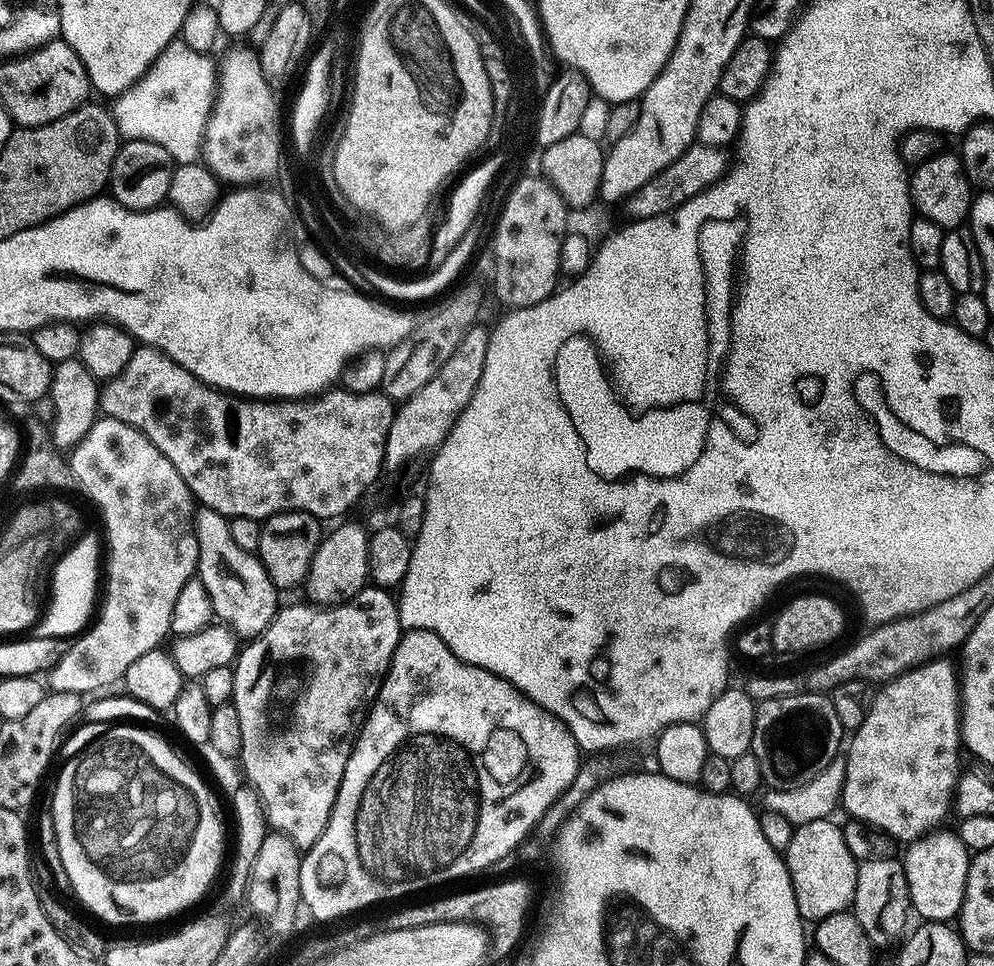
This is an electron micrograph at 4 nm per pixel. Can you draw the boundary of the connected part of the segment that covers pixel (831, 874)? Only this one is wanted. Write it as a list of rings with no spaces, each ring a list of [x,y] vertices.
[[[829,818],[806,822],[799,825],[790,838],[786,863],[800,918],[805,922],[819,922],[830,918],[830,914],[845,911],[856,893],[858,862],[846,846],[843,827],[834,821],[835,819]]]

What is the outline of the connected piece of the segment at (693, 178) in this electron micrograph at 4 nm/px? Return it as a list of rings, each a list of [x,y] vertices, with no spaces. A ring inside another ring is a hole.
[[[694,142],[678,159],[670,162],[670,166],[666,166],[666,170],[662,170],[657,176],[650,178],[650,182],[646,182],[646,186],[634,190],[634,194],[630,194],[628,199],[623,201],[622,209],[624,208],[625,214],[628,215],[627,219],[635,222],[675,212],[687,200],[694,198],[699,192],[706,191],[711,184],[717,184],[724,177],[730,164],[729,157],[726,158],[724,155],[726,152],[723,148]]]

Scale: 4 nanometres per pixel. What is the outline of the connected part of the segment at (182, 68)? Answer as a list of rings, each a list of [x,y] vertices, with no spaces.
[[[173,42],[160,51],[154,63],[144,71],[125,92],[115,97],[110,111],[125,141],[145,140],[154,142],[170,154],[176,164],[195,164],[202,156],[204,123],[208,120],[210,103],[214,96],[217,65],[211,55],[196,52],[189,44]]]

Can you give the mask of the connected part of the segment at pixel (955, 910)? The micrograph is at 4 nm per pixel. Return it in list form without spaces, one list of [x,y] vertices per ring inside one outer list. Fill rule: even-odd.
[[[929,830],[907,845],[902,852],[906,870],[908,899],[911,907],[924,922],[952,922],[960,915],[964,901],[964,887],[968,877],[970,853],[955,831]]]

